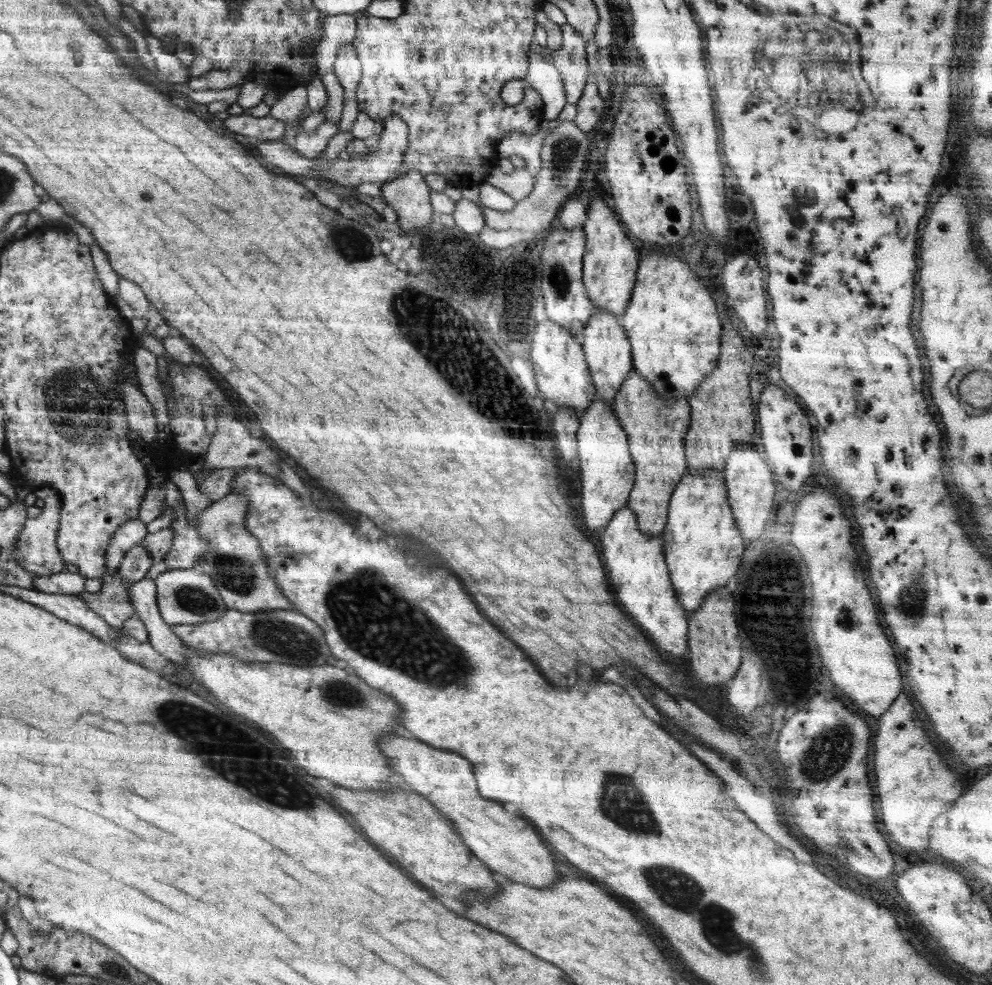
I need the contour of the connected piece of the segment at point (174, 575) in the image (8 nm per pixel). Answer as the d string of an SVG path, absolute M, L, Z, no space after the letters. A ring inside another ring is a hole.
M198 567L188 569L168 569L155 578L157 605L162 620L169 625L196 625L218 620L229 609L222 600L210 575Z

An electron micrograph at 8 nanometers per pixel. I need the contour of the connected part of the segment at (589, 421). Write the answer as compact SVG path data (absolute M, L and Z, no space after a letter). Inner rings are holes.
M596 398L583 412L577 432L577 463L582 472L582 514L590 530L600 530L612 520L622 507L627 506L635 483L635 466L629 451L626 432L614 414L613 407L604 399Z

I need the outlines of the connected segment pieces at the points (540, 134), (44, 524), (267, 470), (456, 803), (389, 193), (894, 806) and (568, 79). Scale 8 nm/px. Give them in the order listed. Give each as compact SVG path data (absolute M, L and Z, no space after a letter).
M548 120L542 121L532 136L527 136L523 132L511 132L498 143L499 156L501 158L521 156L526 161L529 173L536 178L541 167L541 148L544 138L549 133L549 126Z
M41 488L34 490L37 498L44 500L44 507L38 517L30 518L24 526L19 530L15 549L11 556L27 573L33 572L38 577L52 576L66 572L66 565L62 557L60 557L60 549L57 545L57 532L60 514L62 513L61 498L56 489Z
M221 410L217 414L217 429L212 437L209 449L204 455L204 459L204 468L200 470L201 476L210 475L210 471L222 470L231 472L248 466L256 466L262 473L279 479L280 460L278 460L278 453L272 452L270 445L263 439L252 437L244 424L236 416L232 416L230 412L225 410Z
M394 732L382 737L379 747L389 758L395 772L409 784L409 788L429 799L432 808L451 820L463 843L489 869L534 888L550 886L558 880L554 855L546 847L541 835L528 822L524 822L520 814L516 816L516 812L508 806L480 796L472 774L472 764L460 754L436 750L430 744L408 740Z
M414 169L384 181L384 202L397 212L398 225L406 234L413 234L430 221L436 220L430 190L421 172Z
M900 694L892 706L880 715L878 735L874 742L874 770L876 788L882 812L882 824L888 836L904 850L924 852L930 840L930 828L934 820L952 808L962 794L962 782L958 774L946 766L944 754L930 742L922 723L916 718L914 706L908 694Z
M568 24L561 26L562 46L556 52L548 51L546 59L559 70L566 102L576 104L582 96L589 64L587 62L586 43L583 36Z

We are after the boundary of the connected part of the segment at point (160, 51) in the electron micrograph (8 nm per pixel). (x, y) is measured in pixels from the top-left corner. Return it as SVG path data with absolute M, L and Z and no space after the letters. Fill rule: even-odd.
M144 31L148 52L156 58L156 68L168 82L180 82L185 84L190 80L188 67L186 67L175 54L167 52L162 45L162 41Z

